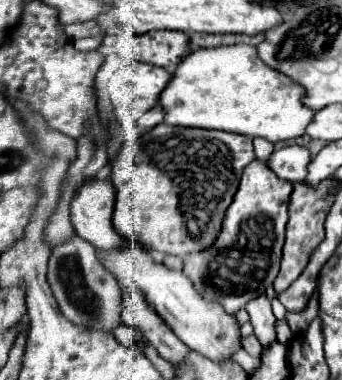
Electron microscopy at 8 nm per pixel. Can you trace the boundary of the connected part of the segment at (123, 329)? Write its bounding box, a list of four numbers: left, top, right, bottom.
[114,325,146,345]

